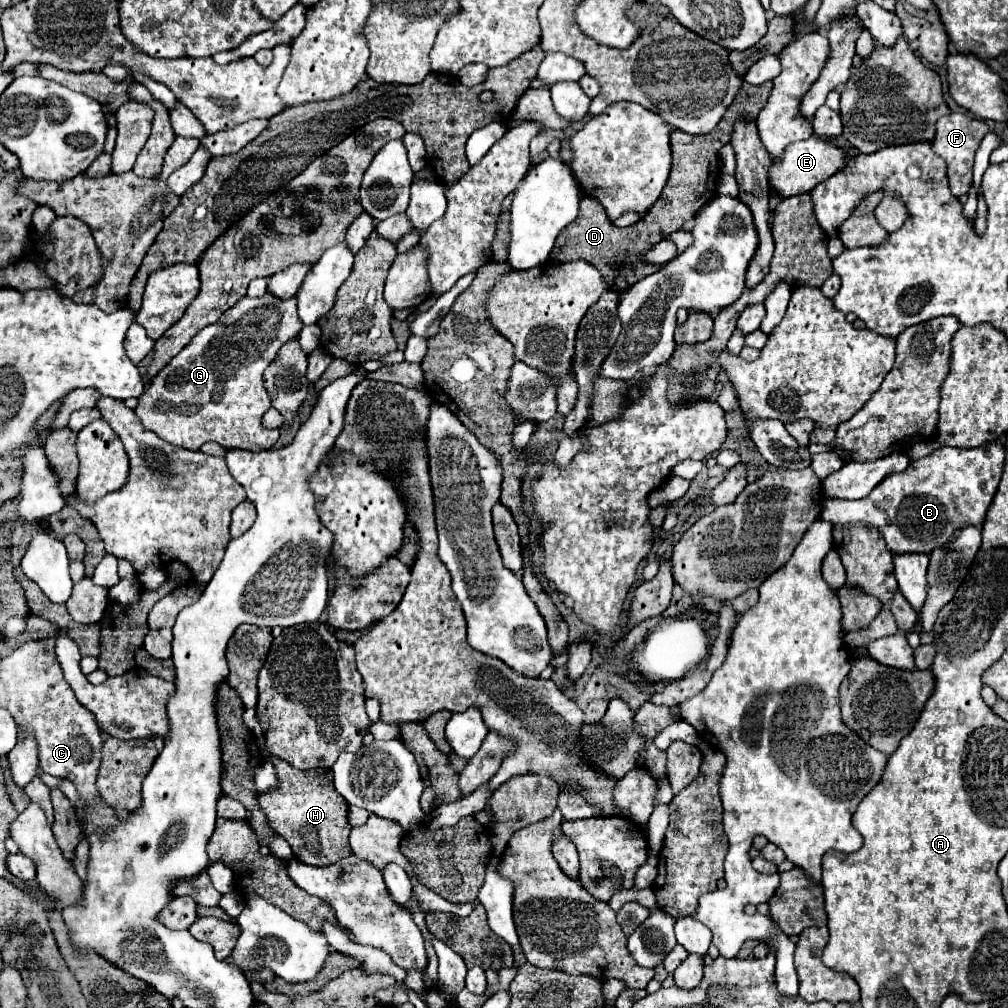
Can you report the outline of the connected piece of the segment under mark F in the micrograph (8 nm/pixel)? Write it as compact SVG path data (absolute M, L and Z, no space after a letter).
M950 114L936 122L936 136L932 140L932 150L946 160L946 176L950 184L950 192L954 196L964 196L968 192L968 186L972 182L972 164L974 164L974 152L978 150L980 140L988 132L988 124L984 120L968 120L964 114Z

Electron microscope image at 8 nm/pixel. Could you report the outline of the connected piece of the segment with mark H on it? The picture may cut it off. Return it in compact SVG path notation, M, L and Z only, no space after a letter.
M270 758L270 762L276 766L280 782L276 790L262 794L258 804L266 814L270 828L286 838L296 860L324 868L348 856L348 834L352 828L348 824L348 804L344 798L340 798L340 794L336 794L336 788L332 786L332 772L326 768L298 770L278 758Z

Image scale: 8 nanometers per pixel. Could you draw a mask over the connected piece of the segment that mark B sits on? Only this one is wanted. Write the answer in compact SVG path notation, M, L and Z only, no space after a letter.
M1000 442L988 444L984 448L970 448L970 450L940 446L924 458L910 460L910 464L904 472L890 474L888 478L884 478L884 482L880 482L880 486L876 486L876 490L872 490L868 494L868 498L860 498L860 500L836 500L836 498L830 500L828 498L824 502L820 518L834 526L836 524L858 524L858 522L872 524L878 528L878 532L882 534L882 538L892 554L906 554L906 552L908 554L914 554L914 552L930 554L938 546L938 534L940 534L940 546L944 546L944 542L948 542L952 538L954 530L960 530L966 526L980 528L984 524L986 512L994 500L994 492L996 492L1000 476L1002 476L1002 468L1004 468L1004 446Z

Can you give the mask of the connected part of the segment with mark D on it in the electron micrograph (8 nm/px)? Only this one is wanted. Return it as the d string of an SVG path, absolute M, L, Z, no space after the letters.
M744 82L738 96L728 106L724 118L718 122L718 126L710 134L692 136L692 134L686 134L686 132L680 132L680 130L672 132L672 136L670 136L670 144L672 144L670 178L668 178L668 182L666 182L666 186L660 194L660 200L656 200L656 204L634 226L628 226L628 228L614 226L604 216L602 206L596 200L592 200L592 196L582 198L578 218L568 228L564 228L562 234L558 236L560 252L552 254L552 258L558 260L558 262L568 262L568 260L578 260L578 258L590 262L592 266L596 266L600 270L600 274L604 274L604 280L616 292L628 290L628 286L632 286L640 278L656 272L660 266L644 264L640 260L640 254L644 250L652 248L656 242L660 242L666 234L680 230L688 220L694 218L694 214L708 200L712 200L718 194L718 190L716 190L718 180L720 180L718 150L722 148L722 144L730 142L736 118L742 116L744 120L756 120L758 112L762 110L762 106L768 100L770 88L772 88L772 82L764 82L764 84L758 84L758 86L752 86L752 84Z

